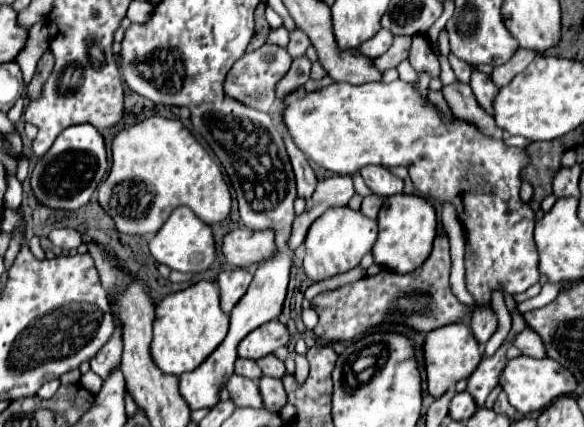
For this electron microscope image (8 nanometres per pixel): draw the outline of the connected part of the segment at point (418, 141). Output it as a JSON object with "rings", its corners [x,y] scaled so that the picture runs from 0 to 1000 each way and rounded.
{"rings":[[[688,185],[671,194],[644,190],[623,199],[562,199],[541,218],[527,218],[521,232],[497,232],[486,283],[500,326],[527,363],[527,372],[575,410],[606,410],[627,386],[688,386],[699,396],[702,419],[719,457],[777,480],[798,555],[798,677],[812,696],[805,766],[818,803],[829,808],[853,770],[853,742],[842,724],[842,681],[887,691],[921,663],[925,635],[914,569],[914,494],[890,466],[894,400],[904,391],[901,349],[870,344],[860,326],[842,326],[822,311],[815,293],[788,283],[777,269],[774,279],[760,279],[750,251],[723,227],[712,199],[702,199]]]}

